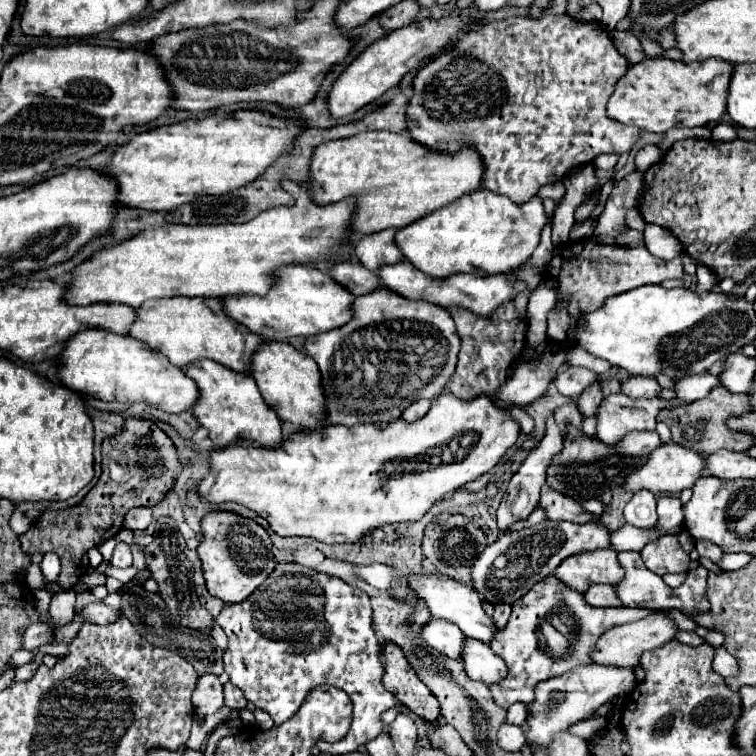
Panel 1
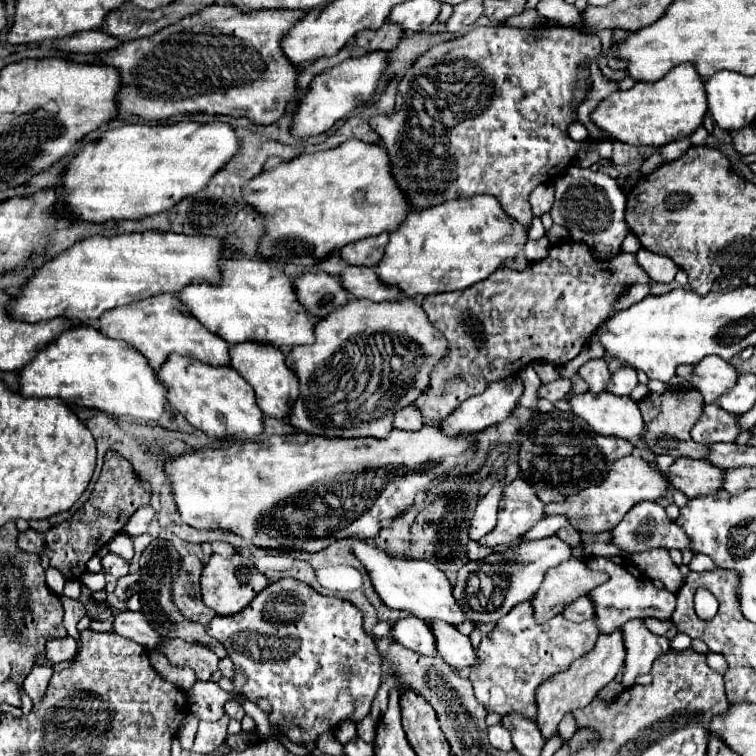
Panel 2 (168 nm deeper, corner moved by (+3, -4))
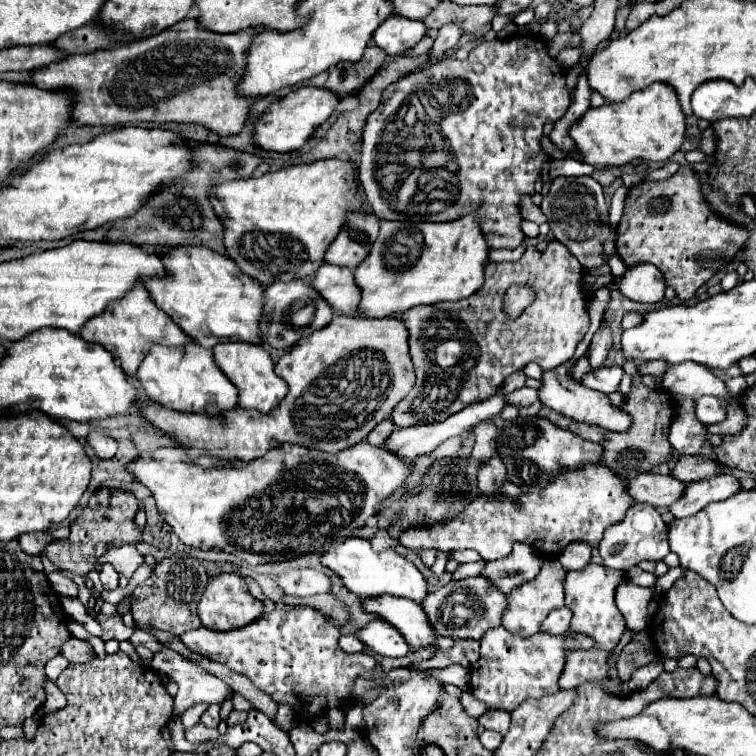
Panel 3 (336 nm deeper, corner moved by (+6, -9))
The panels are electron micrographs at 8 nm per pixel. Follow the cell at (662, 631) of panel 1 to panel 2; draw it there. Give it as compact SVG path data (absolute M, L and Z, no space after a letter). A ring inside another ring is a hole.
M615 630L609 636L601 634L591 652L587 652L583 658L575 660L575 664L571 664L565 672L559 672L559 674L555 674L555 678L543 682L543 686L539 686L539 690L537 690L539 710L537 710L537 718L535 718L535 724L539 724L543 738L549 740L549 738L557 736L559 722L563 720L563 716L571 710L585 708L597 696L597 692L615 678L615 674L623 666L623 660L625 660L625 646L623 646L623 638L621 638L621 630Z

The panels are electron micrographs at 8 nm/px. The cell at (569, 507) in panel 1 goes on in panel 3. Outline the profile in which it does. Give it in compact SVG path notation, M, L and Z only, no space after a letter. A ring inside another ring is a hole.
M492 455L492 459L484 463L478 471L478 489L486 497L498 493L506 481L508 481L506 467L498 455Z

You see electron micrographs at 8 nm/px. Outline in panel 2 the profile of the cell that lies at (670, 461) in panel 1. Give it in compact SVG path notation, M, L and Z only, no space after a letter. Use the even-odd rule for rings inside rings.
M629 454L627 458L619 458L619 462L613 464L607 478L595 486L587 486L579 492L569 492L563 502L545 504L545 516L561 514L567 516L569 522L577 532L583 534L601 534L609 532L615 524L621 522L621 518L643 500L659 500L669 490L667 478L661 470L653 470L645 460L641 460L635 454Z

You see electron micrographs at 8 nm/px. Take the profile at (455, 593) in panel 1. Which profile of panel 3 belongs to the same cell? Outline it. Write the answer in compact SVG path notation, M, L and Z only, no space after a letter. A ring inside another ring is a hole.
M350 537L344 543L328 549L326 553L322 553L322 563L334 569L344 579L344 585L360 599L392 595L406 597L422 605L428 595L428 581L412 561L398 555L396 551L374 551L370 541L364 537Z

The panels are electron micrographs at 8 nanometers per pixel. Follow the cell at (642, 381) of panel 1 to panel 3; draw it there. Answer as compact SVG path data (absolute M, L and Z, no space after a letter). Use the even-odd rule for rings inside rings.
M602 367L600 371L590 371L582 379L582 385L596 389L596 391L602 391L602 393L616 393L622 377L624 377L622 367Z

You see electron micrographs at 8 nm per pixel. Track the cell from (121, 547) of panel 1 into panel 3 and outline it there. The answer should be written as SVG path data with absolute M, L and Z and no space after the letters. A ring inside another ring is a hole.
M104 563L100 569L100 581L104 589L116 589L118 587L118 573L110 563Z

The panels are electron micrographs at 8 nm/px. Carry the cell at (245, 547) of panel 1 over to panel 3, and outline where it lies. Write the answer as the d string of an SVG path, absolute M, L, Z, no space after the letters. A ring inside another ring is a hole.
M220 573L220 575L210 577L204 589L204 595L198 603L198 615L200 615L202 625L216 631L230 631L236 627L244 627L252 623L252 619L258 619L258 615L262 613L264 613L264 603L248 591L244 579L236 573Z

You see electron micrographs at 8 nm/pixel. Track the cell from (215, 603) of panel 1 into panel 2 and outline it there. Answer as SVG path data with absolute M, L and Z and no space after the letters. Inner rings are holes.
M193 554L183 556L179 562L179 574L175 576L175 584L171 588L171 600L175 602L175 606L179 606L185 618L191 618L191 622L207 626L215 618L215 610L207 608L201 600L201 588L199 588L201 570L203 560L199 556Z

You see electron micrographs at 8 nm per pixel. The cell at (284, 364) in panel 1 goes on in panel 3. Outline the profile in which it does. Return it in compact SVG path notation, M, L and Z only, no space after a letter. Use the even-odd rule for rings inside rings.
M220 343L214 347L214 361L224 371L224 375L238 387L238 405L242 409L254 409L258 413L270 413L276 403L284 399L288 393L288 385L274 373L272 357L260 347L252 343Z

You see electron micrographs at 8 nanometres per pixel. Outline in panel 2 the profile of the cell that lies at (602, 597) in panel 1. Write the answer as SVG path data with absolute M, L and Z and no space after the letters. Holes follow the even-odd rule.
M581 596L577 602L569 604L561 614L563 614L567 620L571 620L571 622L583 622L583 620L595 618L593 602L591 602L587 596Z

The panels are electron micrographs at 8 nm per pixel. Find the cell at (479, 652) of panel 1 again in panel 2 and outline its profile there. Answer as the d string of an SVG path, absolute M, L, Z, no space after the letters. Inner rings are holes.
M427 622L431 630L435 630L435 646L437 654L453 668L469 670L477 662L477 654L467 636L459 634L447 622Z

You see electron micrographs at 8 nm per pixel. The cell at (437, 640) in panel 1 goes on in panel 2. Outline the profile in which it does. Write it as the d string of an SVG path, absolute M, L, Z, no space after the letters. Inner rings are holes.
M413 614L399 618L391 626L391 638L395 642L399 642L401 646L417 652L417 654L423 654L423 656L435 656L437 654L431 628L423 620L415 618Z

